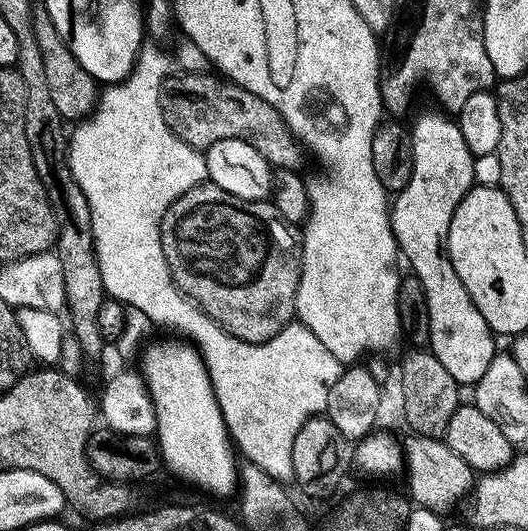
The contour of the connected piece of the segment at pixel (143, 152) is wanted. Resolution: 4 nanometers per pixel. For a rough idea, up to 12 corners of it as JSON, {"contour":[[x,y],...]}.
{"contour":[[144,48],[70,134],[112,301],[198,349],[234,448],[294,478],[345,372],[302,323],[250,345],[175,284],[163,216],[208,180]]}

